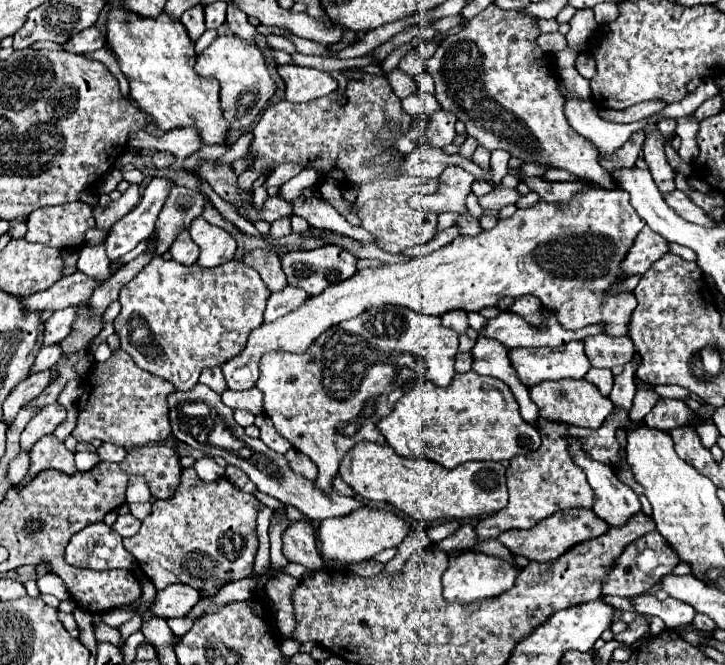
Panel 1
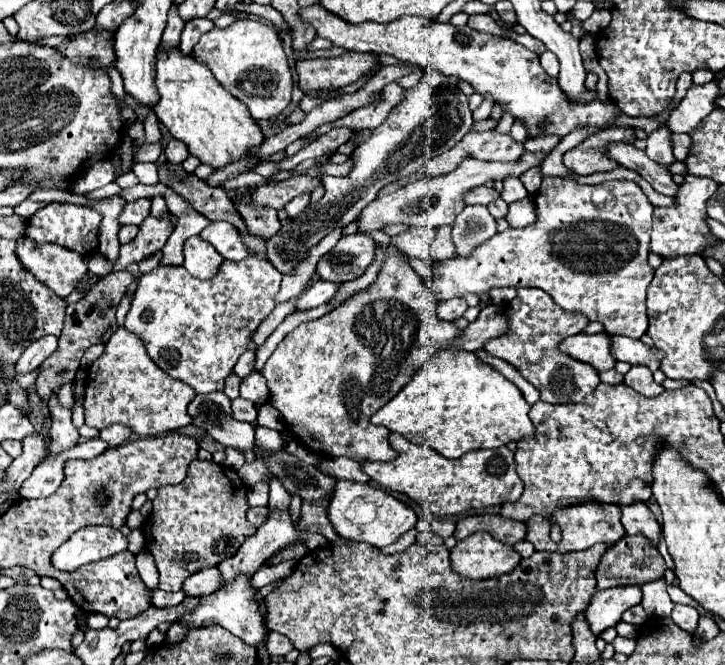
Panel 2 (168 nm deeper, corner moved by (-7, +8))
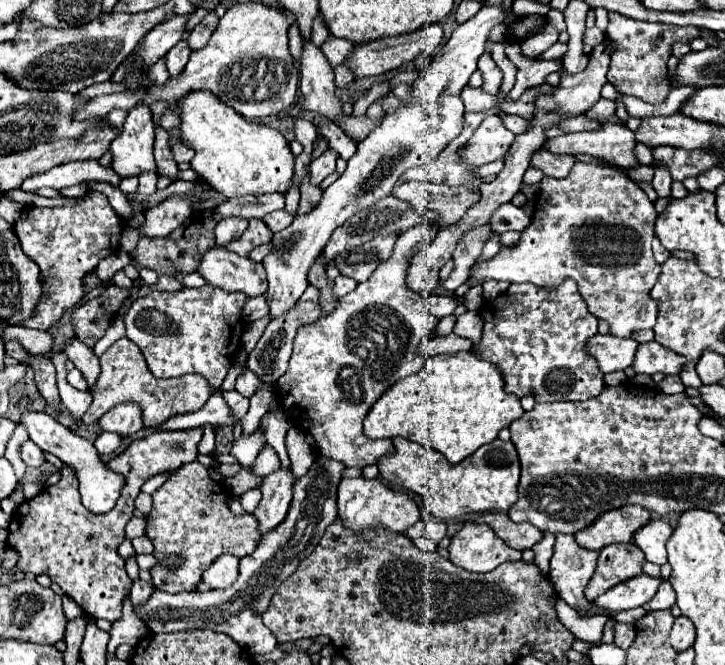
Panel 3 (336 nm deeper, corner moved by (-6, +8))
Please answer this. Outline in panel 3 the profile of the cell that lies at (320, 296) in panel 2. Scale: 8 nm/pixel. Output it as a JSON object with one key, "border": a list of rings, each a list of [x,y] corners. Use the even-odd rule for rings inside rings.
{"border":[[[337,276],[335,282],[333,282],[333,288],[331,288],[331,290],[333,290],[333,294],[335,294],[337,298],[341,298],[341,296],[345,296],[347,292],[351,292],[355,286],[357,286],[355,280],[345,278],[345,276]]]}

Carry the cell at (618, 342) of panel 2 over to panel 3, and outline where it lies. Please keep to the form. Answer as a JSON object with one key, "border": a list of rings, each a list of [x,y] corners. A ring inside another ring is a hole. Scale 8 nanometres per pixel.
{"border":[[[659,342],[639,344],[631,364],[631,368],[637,374],[649,374],[649,376],[655,372],[679,374],[679,366],[683,366],[683,358],[679,358],[679,354],[667,350]]]}

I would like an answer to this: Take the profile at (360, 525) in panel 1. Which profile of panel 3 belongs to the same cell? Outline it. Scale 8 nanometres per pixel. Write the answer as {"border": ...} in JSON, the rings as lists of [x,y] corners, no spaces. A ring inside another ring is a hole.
{"border":[[[365,478],[341,480],[337,488],[337,512],[343,526],[353,530],[355,534],[361,534],[363,530],[373,530],[377,526],[383,526],[397,534],[405,534],[407,528],[421,518],[417,504],[405,492],[395,492],[379,480],[365,480]]]}

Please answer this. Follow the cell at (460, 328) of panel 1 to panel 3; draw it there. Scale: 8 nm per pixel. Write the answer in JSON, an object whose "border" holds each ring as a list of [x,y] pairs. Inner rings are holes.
{"border":[[[429,294],[427,296],[427,304],[429,304],[429,310],[431,310],[431,314],[435,318],[449,316],[457,308],[457,300],[453,296],[435,296],[435,294]]]}

